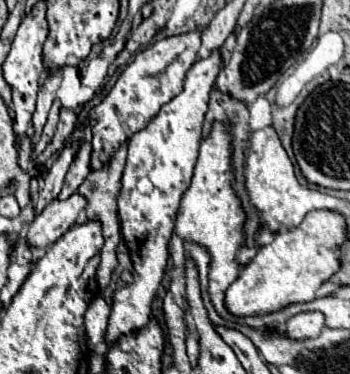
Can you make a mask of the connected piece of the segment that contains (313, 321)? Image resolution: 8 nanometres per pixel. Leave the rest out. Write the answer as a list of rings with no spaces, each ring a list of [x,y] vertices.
[[[304,311],[288,319],[286,333],[288,337],[294,339],[306,339],[306,337],[318,337],[322,327],[324,327],[324,315],[320,311]]]

